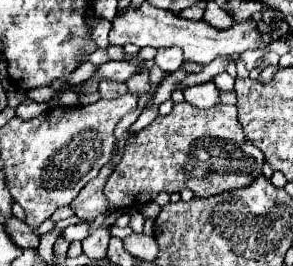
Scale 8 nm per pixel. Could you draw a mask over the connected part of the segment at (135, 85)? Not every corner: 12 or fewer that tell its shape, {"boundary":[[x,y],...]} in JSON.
{"boundary":[[148,67],[126,81],[128,91],[138,97],[150,91]]}

